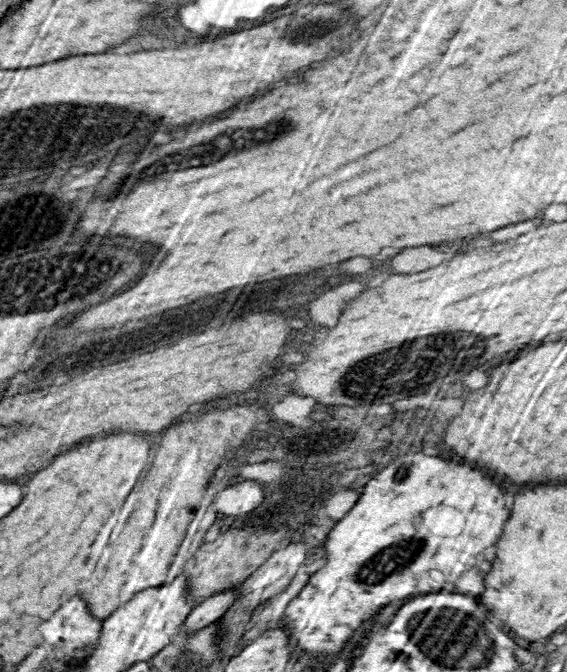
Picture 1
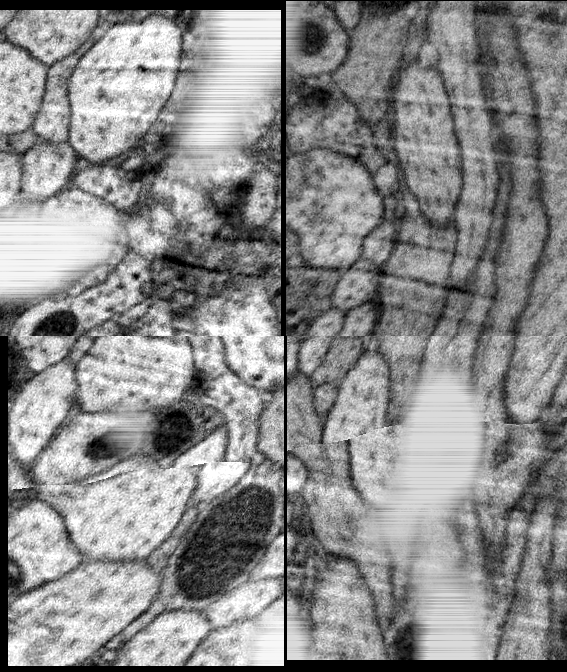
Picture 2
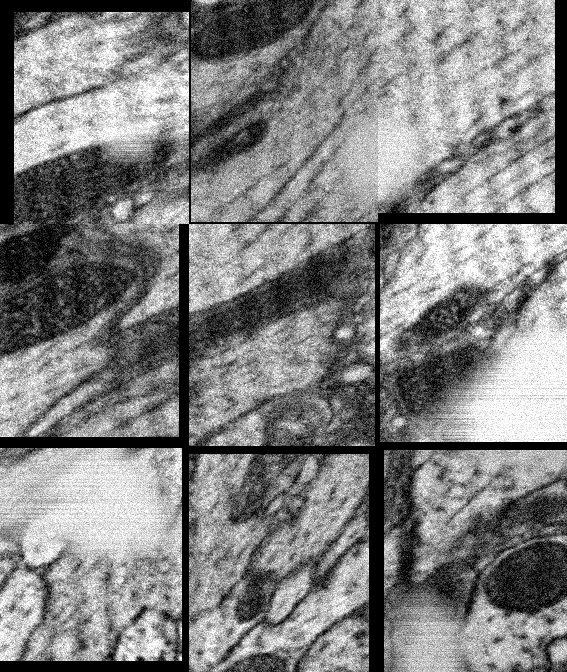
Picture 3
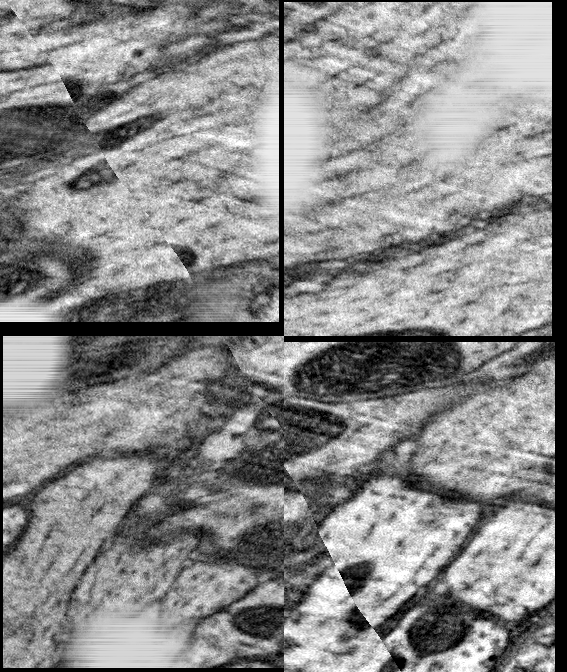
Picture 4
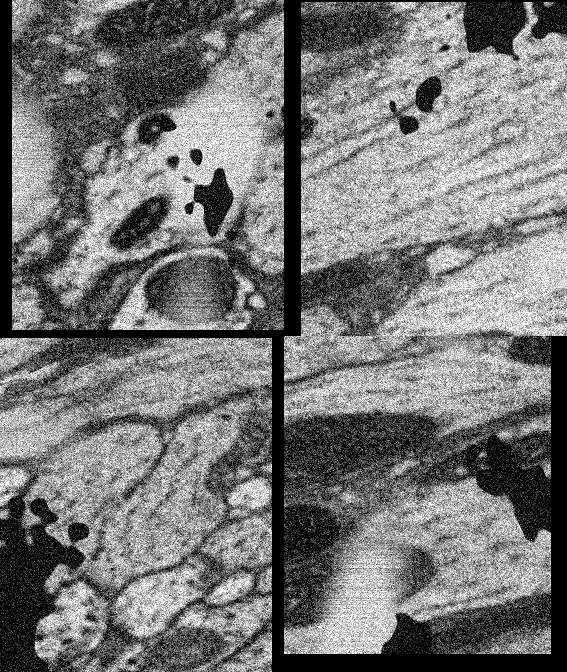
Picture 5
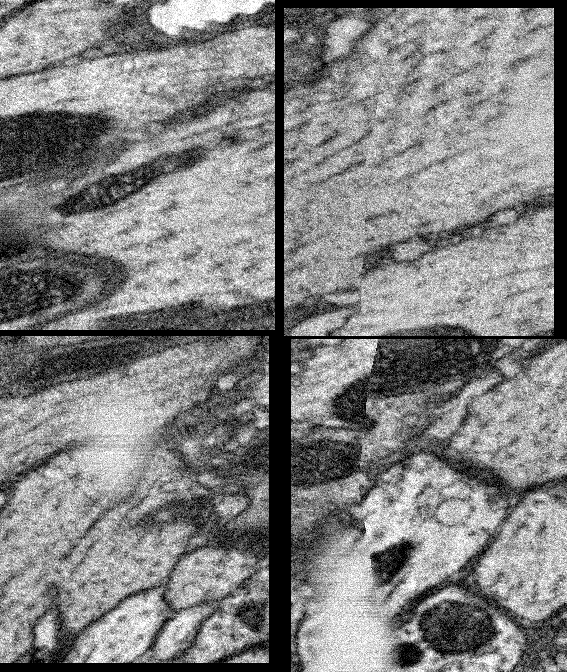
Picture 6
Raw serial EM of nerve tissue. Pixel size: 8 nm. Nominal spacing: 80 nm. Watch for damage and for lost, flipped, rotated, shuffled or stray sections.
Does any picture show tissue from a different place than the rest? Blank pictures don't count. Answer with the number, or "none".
2

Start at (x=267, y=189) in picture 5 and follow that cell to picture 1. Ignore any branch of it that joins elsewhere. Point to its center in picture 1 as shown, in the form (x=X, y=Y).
(x=545, y=571)

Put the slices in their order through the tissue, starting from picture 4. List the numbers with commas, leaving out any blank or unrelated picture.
4, 6, 1, 5, 3

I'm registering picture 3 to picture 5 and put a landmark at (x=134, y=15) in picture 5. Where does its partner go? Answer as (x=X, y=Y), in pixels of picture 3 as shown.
(x=409, y=331)

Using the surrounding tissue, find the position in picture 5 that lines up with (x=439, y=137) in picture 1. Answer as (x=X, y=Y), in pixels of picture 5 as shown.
(x=443, y=150)

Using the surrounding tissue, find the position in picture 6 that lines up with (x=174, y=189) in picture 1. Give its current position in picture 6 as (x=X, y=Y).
(x=160, y=194)

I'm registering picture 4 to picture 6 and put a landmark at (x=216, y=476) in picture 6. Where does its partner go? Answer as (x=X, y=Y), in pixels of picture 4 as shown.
(x=244, y=480)

